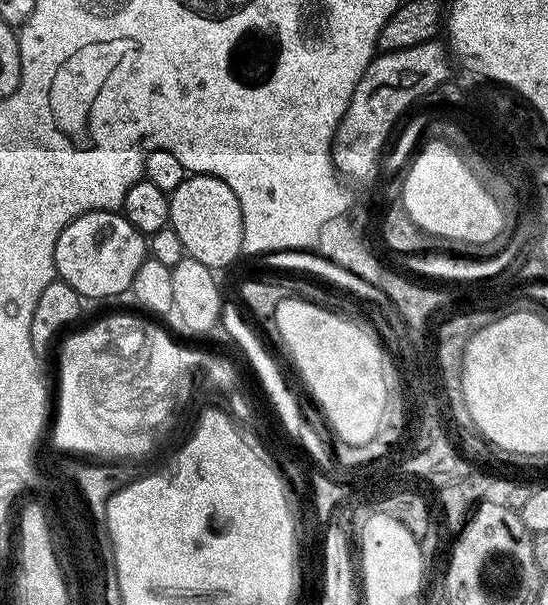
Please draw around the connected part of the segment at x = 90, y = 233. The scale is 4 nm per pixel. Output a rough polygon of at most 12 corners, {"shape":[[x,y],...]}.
{"shape":[[118,210],[57,237],[55,275],[84,299],[126,296],[149,243]]}

